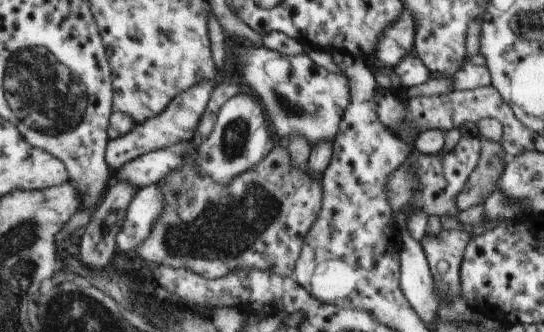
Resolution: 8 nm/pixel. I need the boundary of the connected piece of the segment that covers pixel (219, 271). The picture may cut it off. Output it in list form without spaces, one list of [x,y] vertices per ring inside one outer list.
[[[235,72],[232,78],[217,78],[182,166],[170,170],[168,176],[159,181],[164,206],[149,238],[135,249],[140,262],[146,262],[148,266],[166,265],[190,270],[208,280],[238,270],[264,270],[280,277],[292,277],[304,237],[321,211],[319,178],[308,174],[306,163],[294,168],[285,143],[279,143],[257,167],[234,176],[226,184],[216,184],[208,176],[198,176],[194,168],[196,148],[212,132],[216,112],[228,98],[242,92],[240,88],[243,85],[235,78]]]

